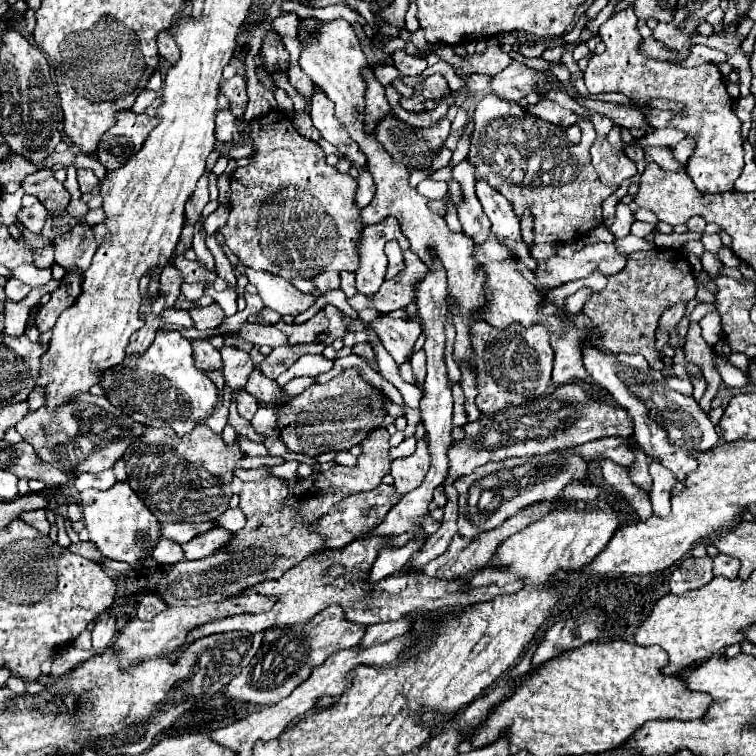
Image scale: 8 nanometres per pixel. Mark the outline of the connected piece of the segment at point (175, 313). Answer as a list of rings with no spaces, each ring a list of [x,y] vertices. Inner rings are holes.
[[[168,307],[168,309],[164,309],[158,317],[162,319],[162,323],[172,323],[172,325],[178,325],[178,327],[182,327],[182,329],[194,329],[194,321],[192,321],[190,313],[184,311],[184,309]]]

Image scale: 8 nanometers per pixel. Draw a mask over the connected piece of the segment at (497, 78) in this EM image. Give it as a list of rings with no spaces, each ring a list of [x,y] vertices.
[[[514,61],[504,71],[490,77],[492,93],[500,99],[512,101],[512,99],[526,97],[530,91],[534,91],[534,85],[546,89],[546,85],[542,81],[538,81],[536,75],[538,75],[538,71],[528,69],[520,61]]]

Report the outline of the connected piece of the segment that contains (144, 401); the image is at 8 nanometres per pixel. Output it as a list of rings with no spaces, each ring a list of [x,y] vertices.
[[[162,327],[156,329],[154,341],[144,353],[130,355],[120,367],[102,373],[100,387],[106,399],[126,411],[128,417],[134,417],[134,421],[148,427],[172,427],[180,435],[192,431],[200,419],[210,417],[218,401],[216,385],[204,371],[194,367],[190,341],[180,331],[164,331]]]

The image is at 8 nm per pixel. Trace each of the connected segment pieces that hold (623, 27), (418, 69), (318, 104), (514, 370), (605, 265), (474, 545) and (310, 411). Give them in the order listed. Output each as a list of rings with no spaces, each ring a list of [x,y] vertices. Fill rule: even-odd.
[[[634,5],[616,11],[600,29],[600,39],[606,45],[602,55],[594,55],[584,71],[588,93],[624,93],[632,101],[650,105],[654,99],[666,99],[682,103],[682,111],[672,111],[674,117],[668,121],[670,129],[680,129],[686,137],[696,141],[696,149],[686,163],[686,173],[700,193],[724,193],[730,191],[744,167],[740,119],[734,113],[734,99],[726,91],[722,73],[716,63],[704,63],[698,67],[682,67],[670,61],[650,59],[640,51],[642,37],[636,29]]]
[[[398,49],[392,53],[392,61],[394,67],[402,73],[402,75],[422,75],[422,71],[428,67],[424,57],[416,57],[416,55],[408,55],[404,49]]]
[[[314,85],[314,93],[312,93],[312,105],[310,105],[310,115],[312,115],[312,123],[314,127],[322,133],[322,139],[330,141],[332,145],[336,145],[340,149],[340,153],[344,153],[350,161],[354,161],[356,165],[366,165],[366,157],[364,153],[360,153],[358,145],[348,137],[344,125],[340,123],[340,119],[334,113],[334,105],[332,101],[324,95],[324,91],[320,91]]]
[[[470,321],[470,341],[474,351],[474,367],[476,367],[476,407],[484,415],[494,415],[496,411],[502,411],[510,405],[520,405],[528,399],[540,397],[548,393],[550,389],[550,373],[552,373],[552,359],[554,351],[548,339],[548,325],[534,323],[532,327],[522,327],[520,323],[514,323],[504,329],[504,335],[492,335],[494,327],[486,321]]]
[[[594,243],[586,245],[572,259],[562,259],[558,255],[540,259],[536,265],[536,281],[544,287],[558,287],[568,281],[586,279],[594,271],[602,275],[614,275],[624,269],[626,259],[616,253],[614,243]]]
[[[538,503],[538,505],[532,505],[532,507],[524,507],[520,513],[516,513],[514,517],[508,517],[500,527],[496,527],[494,531],[488,531],[488,533],[484,533],[484,537],[480,537],[480,541],[468,541],[468,539],[464,539],[464,537],[460,537],[458,533],[456,533],[456,537],[452,539],[452,543],[448,545],[448,549],[440,555],[440,557],[436,557],[436,559],[432,559],[428,565],[424,565],[424,569],[422,569],[422,573],[424,575],[428,575],[428,577],[438,577],[438,579],[448,579],[448,581],[452,581],[452,579],[464,579],[468,573],[472,573],[472,571],[476,571],[476,569],[480,569],[480,567],[484,567],[486,563],[488,563],[488,557],[492,557],[492,553],[494,553],[494,549],[496,549],[496,545],[500,543],[500,541],[504,541],[504,537],[510,537],[512,533],[518,533],[520,529],[524,529],[524,525],[528,525],[528,521],[532,521],[532,517],[540,517],[540,513],[546,513],[550,509],[550,503]]]
[[[348,369],[342,375],[334,377],[332,381],[328,381],[324,385],[314,383],[314,385],[306,387],[304,393],[300,393],[300,395],[292,397],[290,401],[284,401],[282,405],[278,405],[276,417],[278,417],[280,437],[282,437],[288,451],[310,455],[310,457],[316,457],[316,455],[326,453],[326,451],[348,451],[352,445],[358,445],[368,435],[370,429],[382,425],[382,419],[386,415],[386,411],[382,409],[382,399],[384,399],[384,393],[380,393],[370,383],[362,381],[358,371]]]

